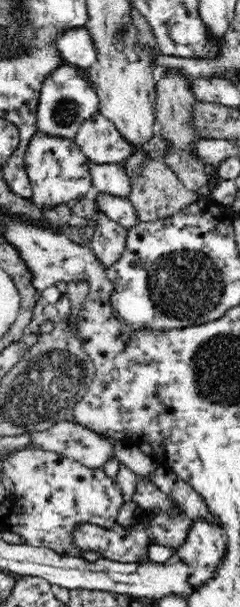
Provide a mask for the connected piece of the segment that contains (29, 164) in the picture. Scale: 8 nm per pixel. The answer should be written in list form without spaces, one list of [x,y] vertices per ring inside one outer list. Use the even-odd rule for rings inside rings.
[[[37,130],[29,140],[24,154],[25,174],[28,175],[33,190],[31,201],[41,210],[50,210],[58,204],[69,204],[88,194],[93,185],[90,176],[88,157],[80,151],[75,139],[52,136]]]

